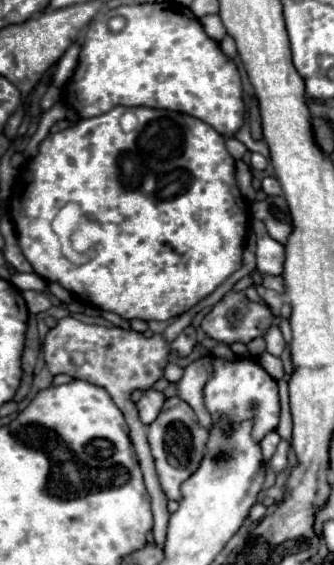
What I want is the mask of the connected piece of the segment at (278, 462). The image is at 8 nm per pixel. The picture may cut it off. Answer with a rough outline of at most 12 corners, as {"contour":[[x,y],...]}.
{"contour":[[289,441],[277,445],[275,455],[269,459],[269,467],[275,475],[287,465]]}

